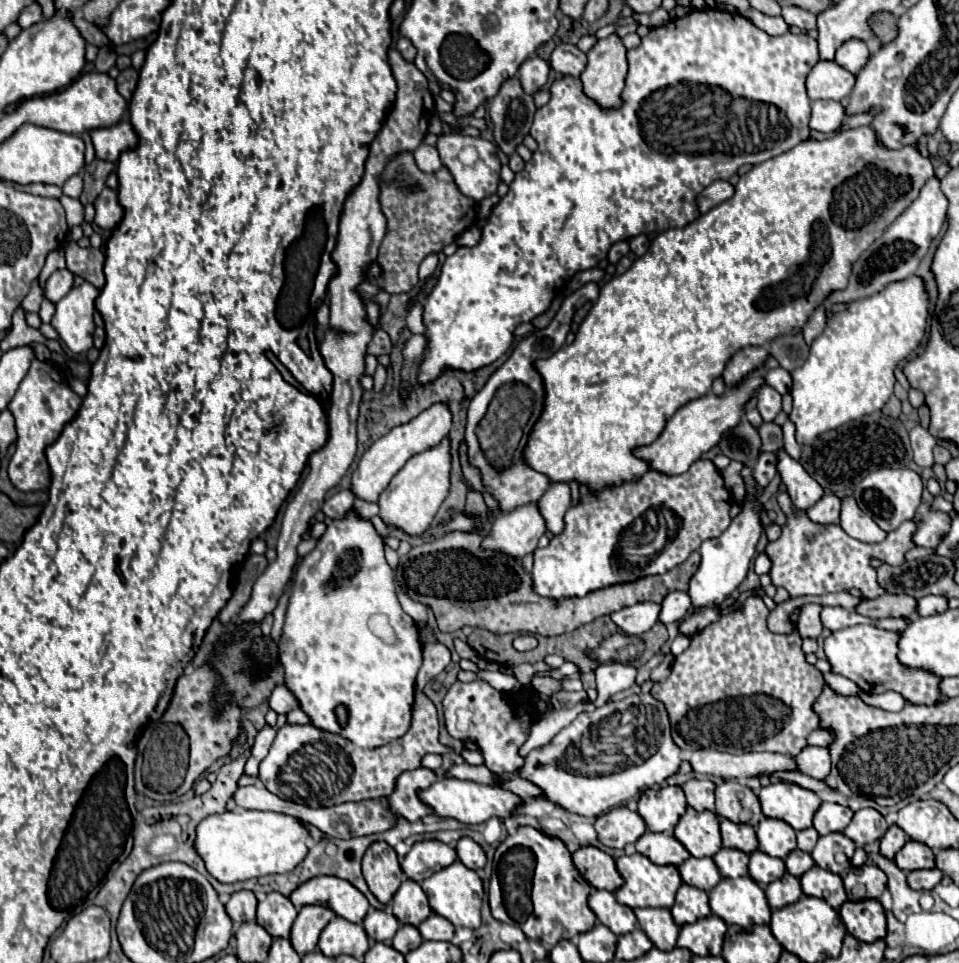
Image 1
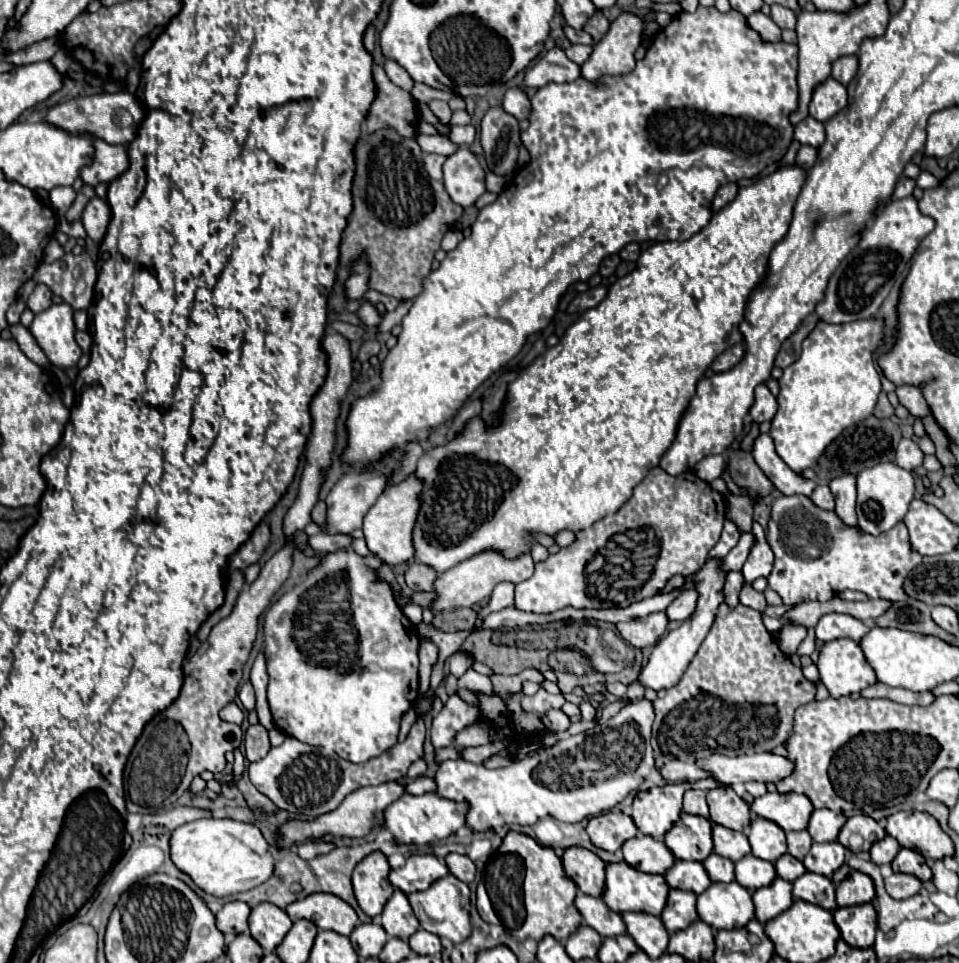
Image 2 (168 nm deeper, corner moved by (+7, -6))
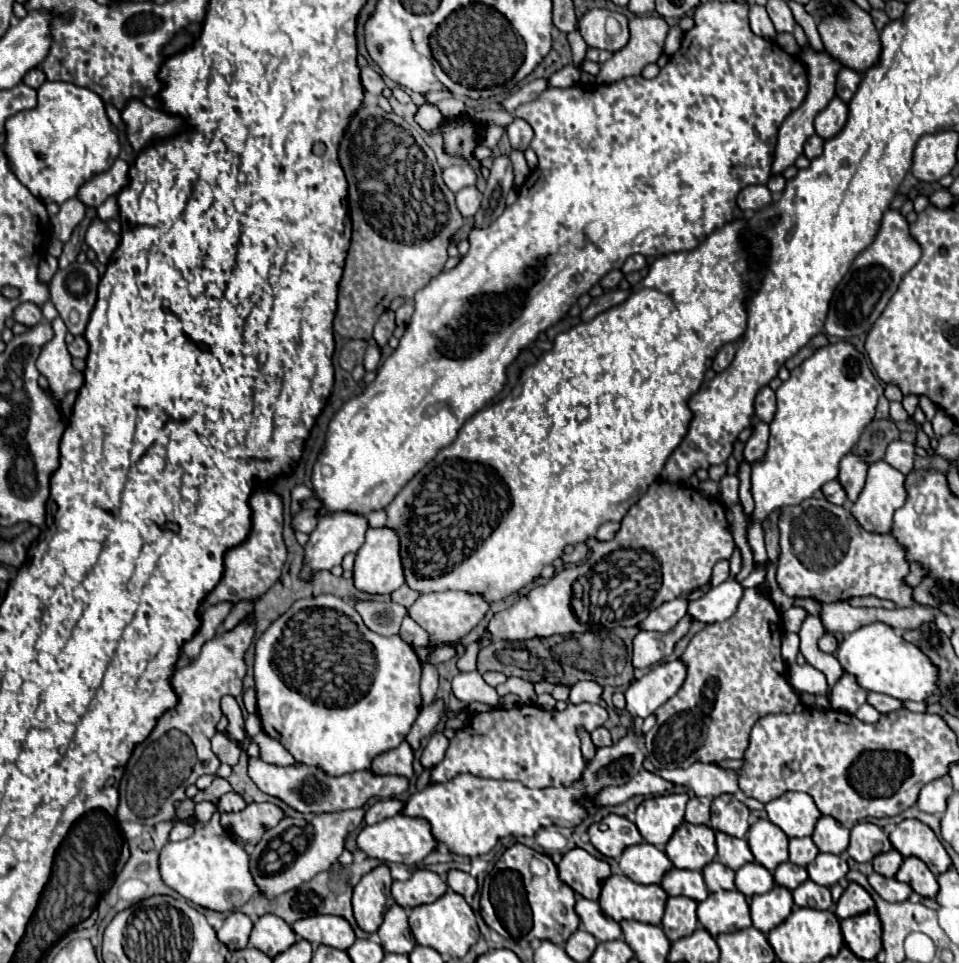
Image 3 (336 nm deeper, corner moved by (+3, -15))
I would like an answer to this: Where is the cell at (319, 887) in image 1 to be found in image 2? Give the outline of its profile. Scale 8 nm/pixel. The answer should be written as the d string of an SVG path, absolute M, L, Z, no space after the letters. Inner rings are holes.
M310 894L300 902L288 904L286 912L292 922L306 918L312 920L318 928L334 930L344 936L350 936L358 922L352 906L348 906L348 902L344 902L342 898L336 898L334 894Z

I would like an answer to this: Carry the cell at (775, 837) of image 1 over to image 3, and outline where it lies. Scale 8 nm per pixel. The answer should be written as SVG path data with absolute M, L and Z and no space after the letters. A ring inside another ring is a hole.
M758 819L750 825L746 837L756 863L764 865L768 871L774 871L780 863L788 861L788 837L768 819Z

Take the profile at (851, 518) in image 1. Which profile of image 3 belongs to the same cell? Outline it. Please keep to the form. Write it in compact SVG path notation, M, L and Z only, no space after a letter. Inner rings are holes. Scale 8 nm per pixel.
M848 453L842 463L840 463L840 473L838 479L846 489L848 501L856 501L856 497L860 495L862 487L864 487L864 479L866 479L866 471L868 465L854 453Z

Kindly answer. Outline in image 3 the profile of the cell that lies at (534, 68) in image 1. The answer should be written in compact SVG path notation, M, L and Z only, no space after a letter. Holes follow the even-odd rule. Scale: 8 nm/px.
M514 119L514 123L508 125L506 131L508 131L508 137L510 137L512 149L526 151L530 147L530 141L532 141L534 133L532 133L532 127L524 119Z

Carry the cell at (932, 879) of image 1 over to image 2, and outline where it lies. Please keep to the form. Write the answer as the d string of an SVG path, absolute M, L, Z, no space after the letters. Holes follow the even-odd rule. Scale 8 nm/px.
M892 874L884 882L886 882L886 892L896 900L910 898L922 890L922 882L912 874Z

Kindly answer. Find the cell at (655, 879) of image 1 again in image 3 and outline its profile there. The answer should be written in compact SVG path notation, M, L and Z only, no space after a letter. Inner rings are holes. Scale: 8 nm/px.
M618 873L604 881L598 903L614 921L636 919L642 923L660 925L666 899L668 895L660 885L640 885Z

